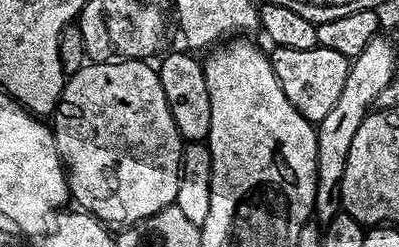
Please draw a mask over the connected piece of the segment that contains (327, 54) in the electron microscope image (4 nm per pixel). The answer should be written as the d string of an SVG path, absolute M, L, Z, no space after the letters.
M273 47L269 60L273 66L275 77L291 105L303 113L308 123L318 124L331 113L335 101L339 101L339 93L343 93L343 85L347 85L347 73L350 60L343 53L335 53L335 49L312 47L311 49L287 49Z

